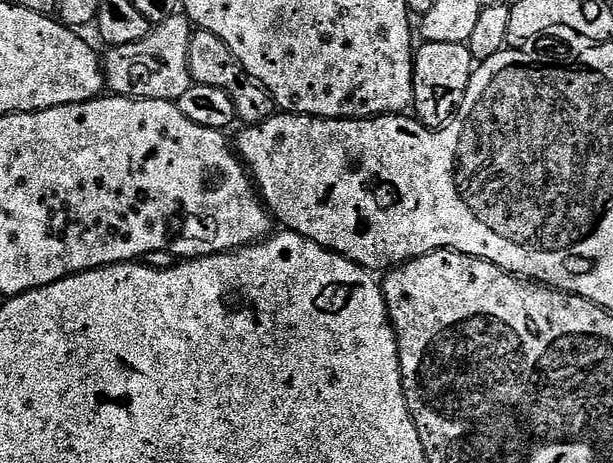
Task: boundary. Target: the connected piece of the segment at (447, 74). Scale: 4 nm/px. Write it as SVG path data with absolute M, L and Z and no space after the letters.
M423 41L420 44L413 55L415 60L413 65L413 97L411 98L413 115L423 126L438 129L458 116L459 106L467 102L469 98L469 92L473 87L473 82L471 83L471 69L473 73L471 49L466 43L450 43L449 41L437 41L436 43Z

